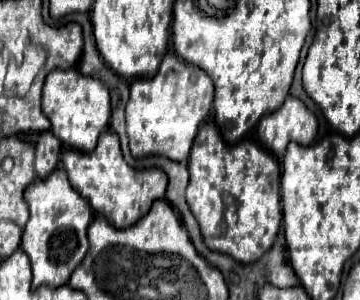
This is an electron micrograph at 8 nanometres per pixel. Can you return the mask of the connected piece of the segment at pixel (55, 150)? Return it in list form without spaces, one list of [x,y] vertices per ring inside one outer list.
[[[51,130],[43,132],[35,144],[35,170],[39,178],[49,176],[57,166],[59,166],[59,158],[61,158],[61,140],[57,140],[57,136],[53,136]]]

